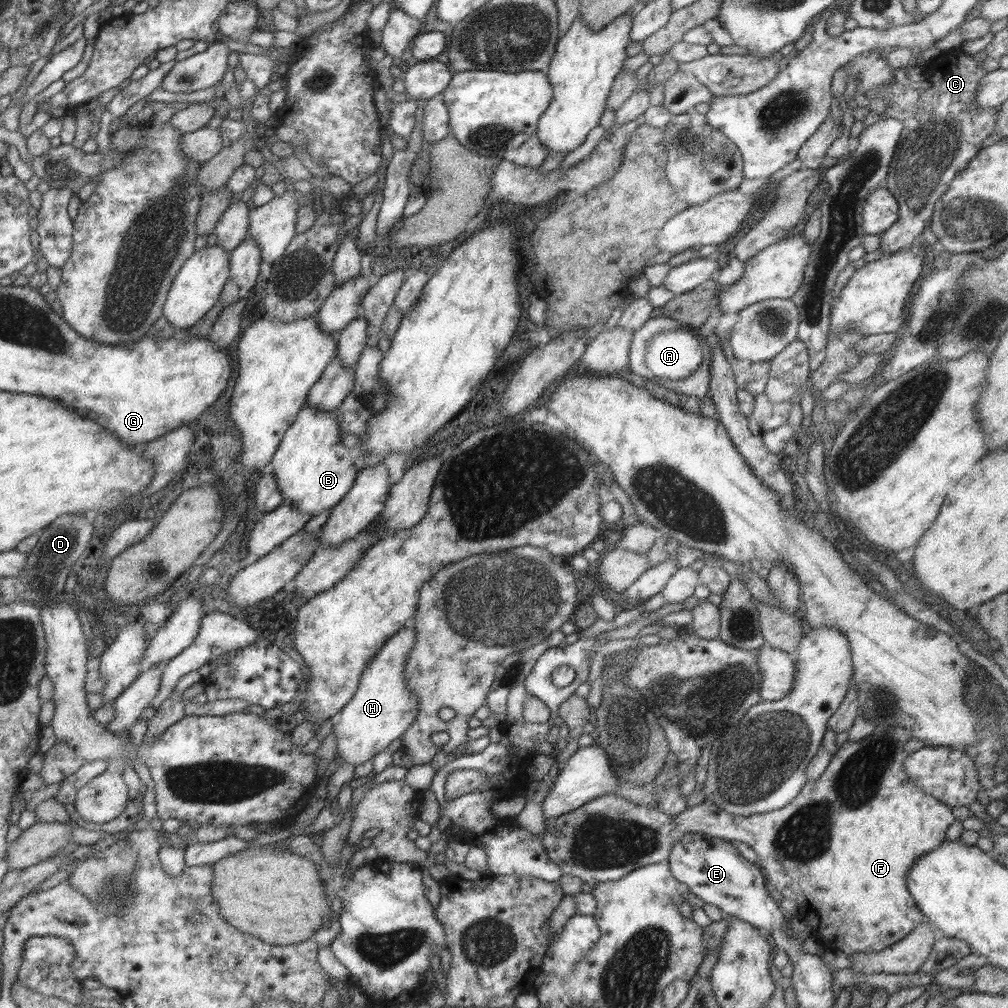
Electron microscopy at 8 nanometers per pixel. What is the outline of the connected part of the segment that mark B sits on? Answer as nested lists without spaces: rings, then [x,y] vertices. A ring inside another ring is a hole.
[[[306,403],[301,407],[295,421],[283,433],[270,462],[271,473],[277,482],[277,490],[281,492],[283,498],[282,503],[293,504],[301,514],[309,514],[311,517],[319,514],[321,510],[335,506],[349,492],[359,471],[353,466],[351,452],[341,444],[341,428],[335,421],[333,412],[314,409]]]

